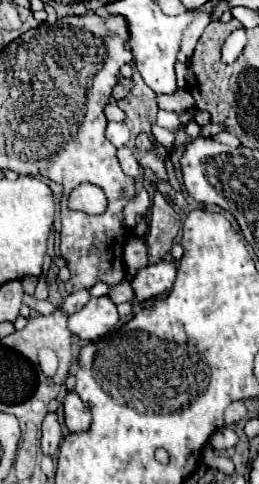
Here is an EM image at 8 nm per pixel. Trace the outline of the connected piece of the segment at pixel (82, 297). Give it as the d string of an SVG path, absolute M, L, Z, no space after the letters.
M78 290L78 292L72 292L68 294L68 298L62 300L60 304L60 310L66 314L66 316L72 316L74 312L78 312L86 302L90 300L90 294L88 290Z

